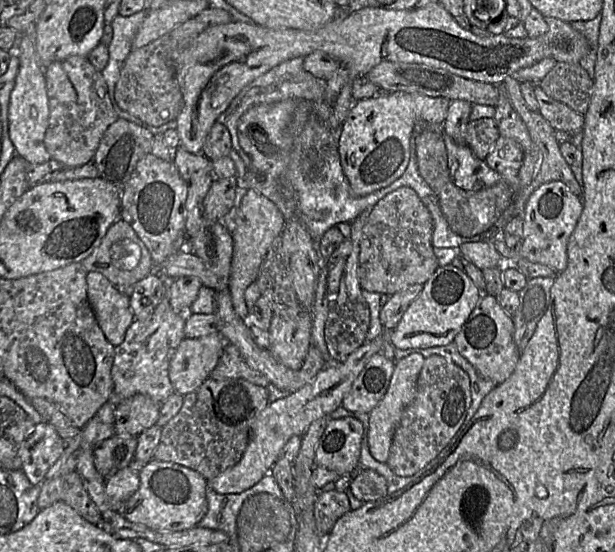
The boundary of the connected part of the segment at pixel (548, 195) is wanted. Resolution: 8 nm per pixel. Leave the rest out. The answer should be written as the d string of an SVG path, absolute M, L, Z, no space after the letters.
M561 181L540 185L527 200L522 211L523 235L520 256L562 272L568 264L567 245L583 211L582 198L573 194Z

